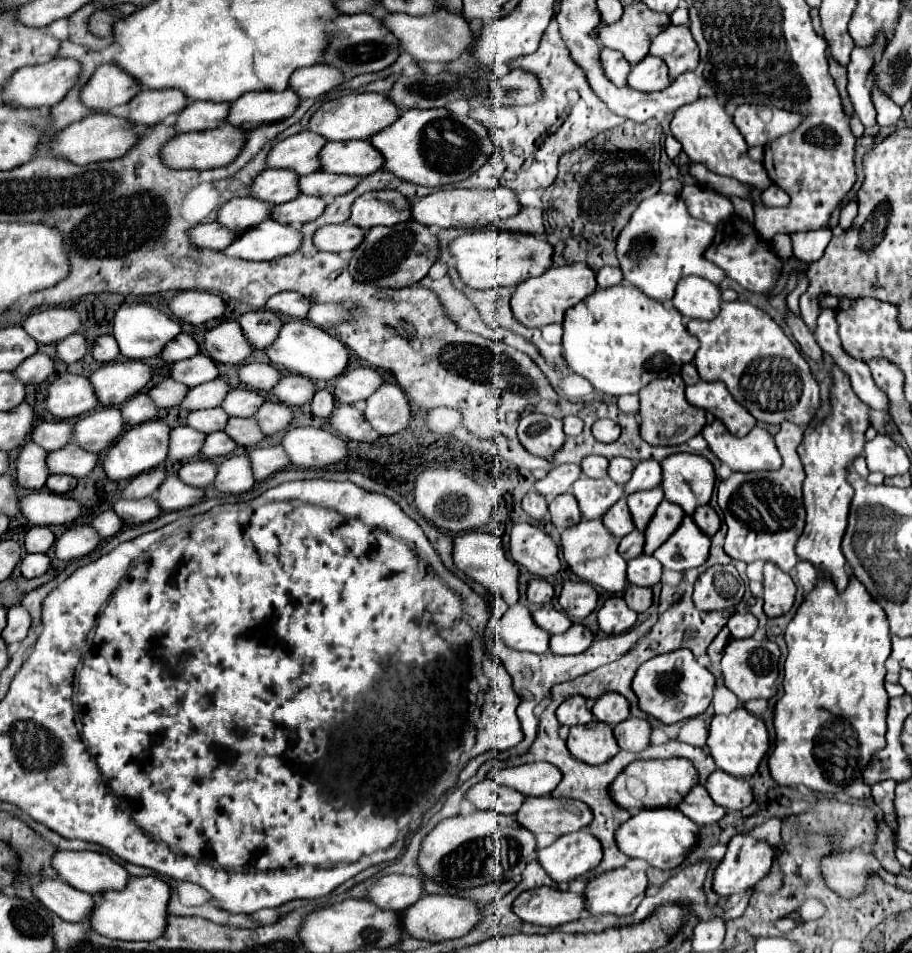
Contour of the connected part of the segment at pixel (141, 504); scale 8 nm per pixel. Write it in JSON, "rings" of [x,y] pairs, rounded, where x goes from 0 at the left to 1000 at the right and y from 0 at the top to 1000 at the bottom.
{"rings":[[[164,522],[160,524],[145,524],[145,526],[136,526],[132,524],[129,528],[125,528],[125,538],[129,538],[129,542],[138,549],[138,551],[151,551],[151,549],[160,549],[167,547],[169,542],[173,542],[178,536],[173,534],[173,528]]]}

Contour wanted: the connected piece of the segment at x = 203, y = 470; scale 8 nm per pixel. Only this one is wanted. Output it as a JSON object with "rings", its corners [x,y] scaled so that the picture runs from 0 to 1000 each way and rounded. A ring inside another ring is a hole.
{"rings":[[[226,482],[206,484],[195,494],[195,501],[204,509],[211,509],[211,511],[228,511],[228,509],[232,509],[232,505],[237,501],[237,488],[232,484],[226,484]]]}

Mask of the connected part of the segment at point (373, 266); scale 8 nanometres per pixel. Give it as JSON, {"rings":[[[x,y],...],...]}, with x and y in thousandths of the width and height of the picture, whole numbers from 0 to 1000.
{"rings":[[[443,232],[430,238],[404,240],[399,253],[386,265],[382,284],[395,297],[439,303],[450,301],[458,297],[463,291],[467,291],[469,282],[478,272],[480,272],[480,251],[471,244],[471,240],[456,232]]]}

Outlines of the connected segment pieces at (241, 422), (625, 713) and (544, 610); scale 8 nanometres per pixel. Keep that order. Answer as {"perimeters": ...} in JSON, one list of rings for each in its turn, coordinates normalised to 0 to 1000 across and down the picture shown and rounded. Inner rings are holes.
{"perimeters":[[[[261,438],[250,440],[246,454],[252,456],[261,467],[268,467],[268,469],[281,467],[289,461],[289,456],[283,450],[283,444],[279,442],[279,438],[274,438],[274,440],[261,440]]],[[[664,727],[658,733],[654,733],[649,748],[656,757],[664,757],[667,761],[678,761],[691,752],[691,740],[682,729]]],[[[596,635],[596,637],[588,639],[588,641],[583,643],[583,650],[586,650],[586,654],[588,654],[592,660],[596,660],[596,662],[603,664],[603,666],[618,664],[618,662],[623,662],[623,658],[627,656],[627,652],[621,647],[621,643],[607,639],[605,635]]]]}

